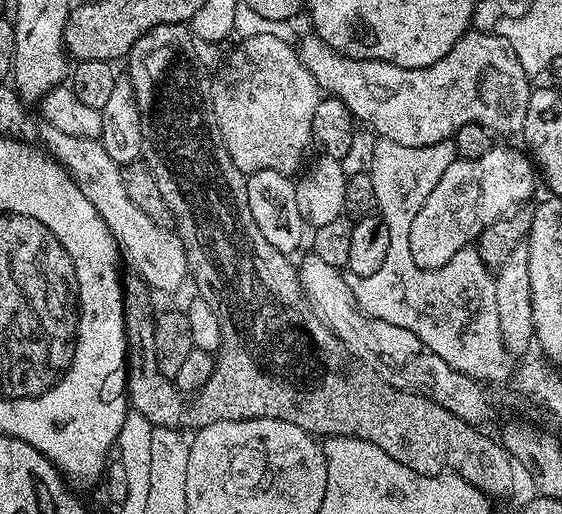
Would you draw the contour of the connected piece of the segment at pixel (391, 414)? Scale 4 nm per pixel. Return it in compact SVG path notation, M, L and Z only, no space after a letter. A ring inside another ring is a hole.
M162 23L146 31L145 34L132 45L130 53L125 56L125 64L127 63L127 73L125 73L125 75L126 78L130 80L132 89L135 92L137 113L140 114L142 162L145 164L147 170L154 175L157 181L157 189L161 189L161 197L165 197L165 205L171 211L174 230L177 232L180 241L183 243L183 247L187 251L187 269L190 282L192 284L195 282L195 287L199 290L196 292L201 293L202 299L204 299L219 316L221 341L219 342L217 358L215 359L215 370L212 371L209 381L194 397L184 397L177 390L174 382L166 379L161 373L161 369L157 367L157 361L153 353L155 308L153 309L151 289L138 277L132 277L131 280L128 278L124 282L124 319L126 321L126 335L129 344L127 398L130 406L137 413L145 416L152 427L171 427L176 429L186 429L185 427L188 427L189 430L187 431L191 433L198 431L199 428L205 425L213 425L217 421L245 421L246 419L289 421L289 425L297 425L302 431L308 431L310 435L316 437L344 435L345 437L355 437L356 439L369 441L373 445L385 449L385 453L389 453L389 457L393 457L393 461L397 461L401 465L413 469L419 475L454 473L460 475L465 481L469 481L469 485L473 485L478 491L483 492L483 494L488 497L505 494L511 487L511 467L513 467L513 460L501 442L496 441L494 438L491 440L485 432L479 431L483 429L461 421L461 417L449 413L449 409L441 409L441 405L437 405L425 397L414 395L413 393L405 393L401 389L393 389L393 385L389 385L376 371L369 369L369 365L365 365L353 353L349 353L349 349L345 349L345 345L341 340L319 320L318 315L316 315L305 302L303 287L299 284L299 273L296 264L294 262L291 264L290 262L292 260L288 258L288 256L282 255L277 249L273 249L273 245L269 245L269 241L265 241L265 237L261 237L261 233L257 229L257 221L253 221L253 213L249 213L247 180L244 172L239 171L237 165L233 165L233 161L225 149L225 141L221 137L221 129L215 120L215 110L211 108L208 80L203 80L203 71L199 68L198 61L195 60L195 47L197 48L196 40L184 24ZM267 295L279 295L279 299L273 300L272 303L267 303Z

